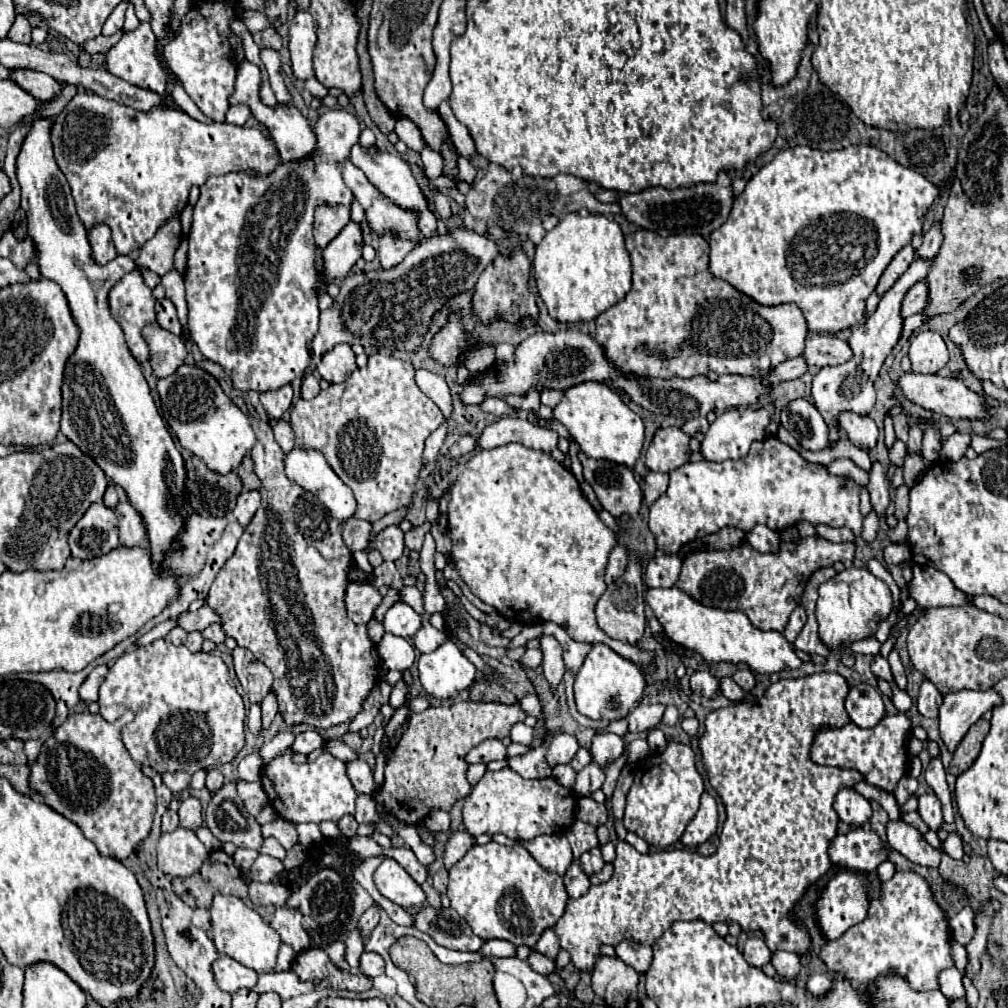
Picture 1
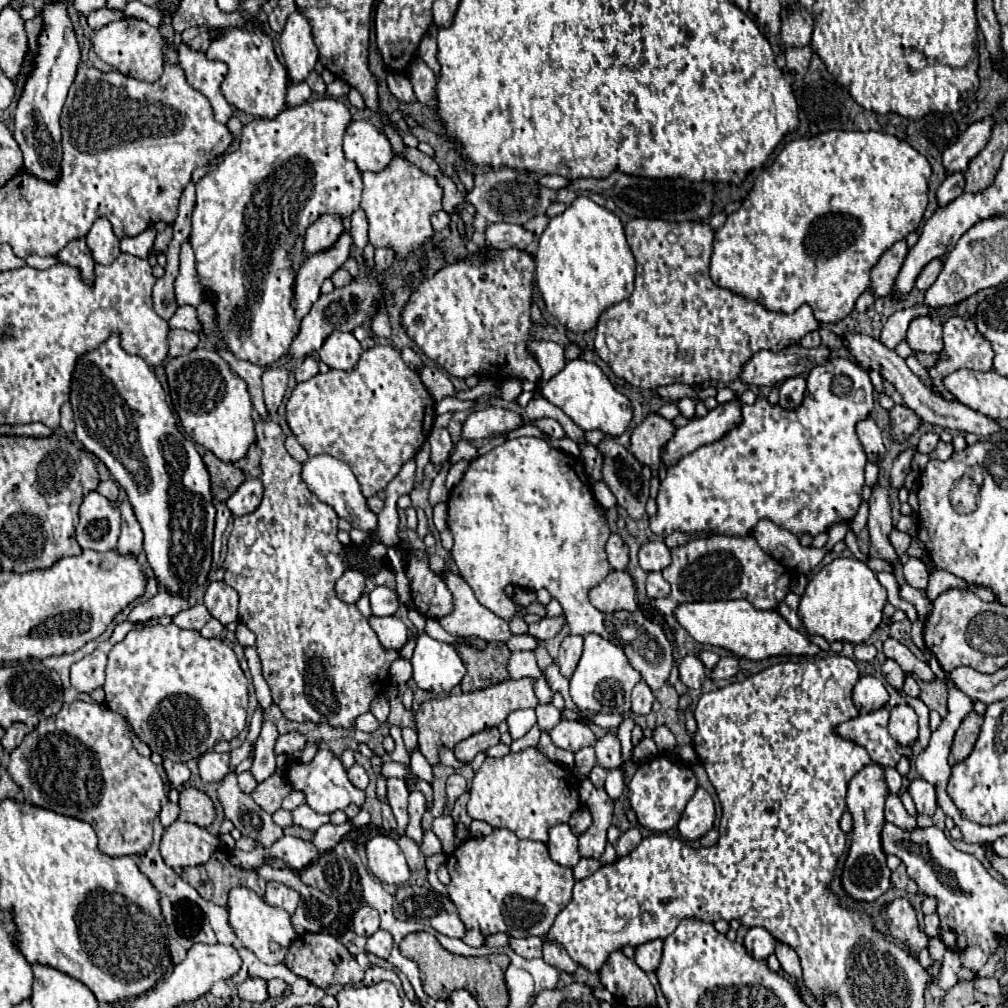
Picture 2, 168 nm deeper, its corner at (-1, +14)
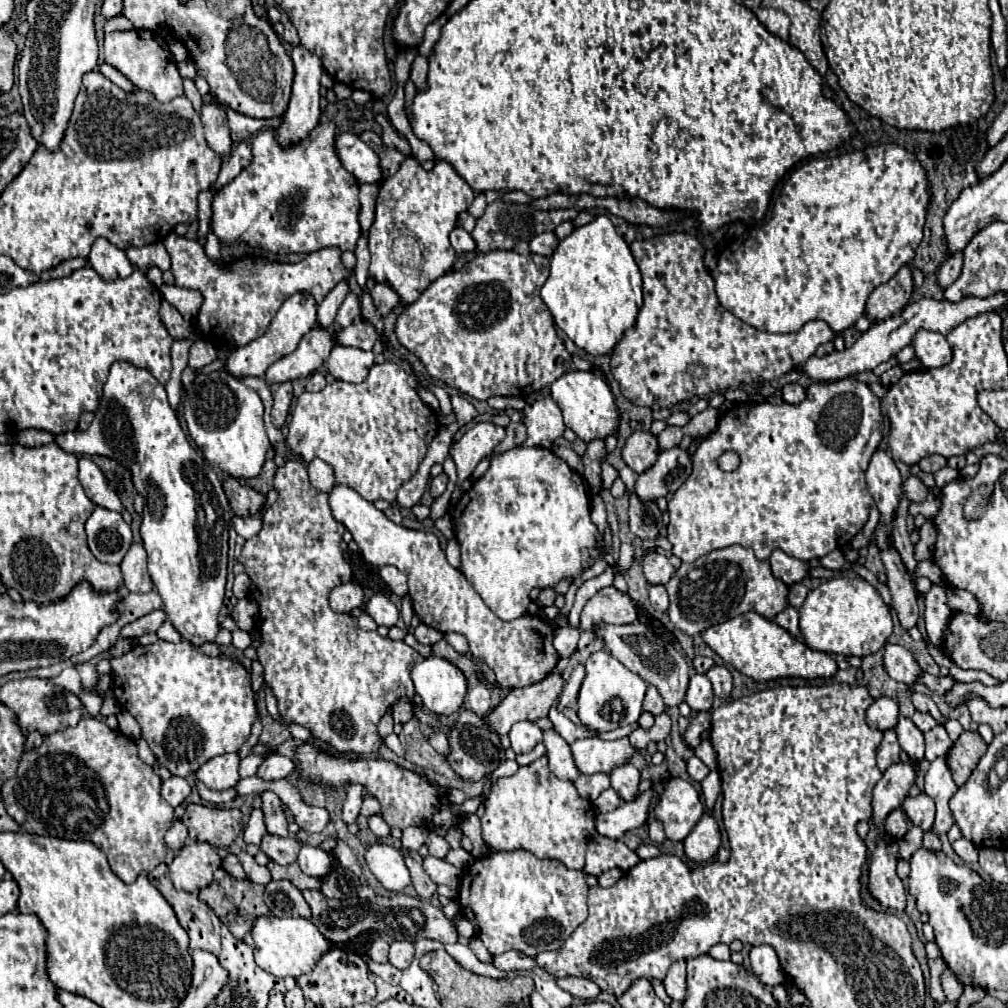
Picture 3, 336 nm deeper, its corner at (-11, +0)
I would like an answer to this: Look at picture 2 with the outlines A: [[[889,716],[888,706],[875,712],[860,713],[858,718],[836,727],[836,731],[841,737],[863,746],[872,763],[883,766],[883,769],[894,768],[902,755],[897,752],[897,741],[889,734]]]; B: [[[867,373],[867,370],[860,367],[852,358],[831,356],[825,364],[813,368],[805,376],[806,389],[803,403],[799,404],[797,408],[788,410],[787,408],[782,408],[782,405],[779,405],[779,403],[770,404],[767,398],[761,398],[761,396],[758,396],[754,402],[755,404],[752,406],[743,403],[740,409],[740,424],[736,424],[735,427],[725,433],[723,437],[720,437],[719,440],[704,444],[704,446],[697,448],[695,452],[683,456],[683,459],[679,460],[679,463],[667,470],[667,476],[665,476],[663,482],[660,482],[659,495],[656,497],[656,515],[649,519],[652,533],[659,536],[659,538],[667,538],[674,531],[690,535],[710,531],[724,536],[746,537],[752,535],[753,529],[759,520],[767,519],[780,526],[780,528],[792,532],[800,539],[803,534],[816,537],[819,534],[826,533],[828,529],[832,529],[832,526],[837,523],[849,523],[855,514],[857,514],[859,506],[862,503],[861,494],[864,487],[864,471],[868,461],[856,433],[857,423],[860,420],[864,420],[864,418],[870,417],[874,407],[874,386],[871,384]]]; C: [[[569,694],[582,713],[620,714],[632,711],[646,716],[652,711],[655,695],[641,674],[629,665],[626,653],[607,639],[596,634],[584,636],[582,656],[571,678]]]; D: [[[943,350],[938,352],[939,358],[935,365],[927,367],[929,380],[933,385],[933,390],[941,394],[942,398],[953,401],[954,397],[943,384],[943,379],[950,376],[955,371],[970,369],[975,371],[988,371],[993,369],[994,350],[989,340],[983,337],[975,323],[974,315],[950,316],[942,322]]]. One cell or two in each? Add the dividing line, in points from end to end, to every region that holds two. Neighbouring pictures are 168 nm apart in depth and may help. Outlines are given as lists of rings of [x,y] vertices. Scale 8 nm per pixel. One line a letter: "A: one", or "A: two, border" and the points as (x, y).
A: one
B: one
C: two, border (642, 679), (631, 691), (631, 710)
D: one

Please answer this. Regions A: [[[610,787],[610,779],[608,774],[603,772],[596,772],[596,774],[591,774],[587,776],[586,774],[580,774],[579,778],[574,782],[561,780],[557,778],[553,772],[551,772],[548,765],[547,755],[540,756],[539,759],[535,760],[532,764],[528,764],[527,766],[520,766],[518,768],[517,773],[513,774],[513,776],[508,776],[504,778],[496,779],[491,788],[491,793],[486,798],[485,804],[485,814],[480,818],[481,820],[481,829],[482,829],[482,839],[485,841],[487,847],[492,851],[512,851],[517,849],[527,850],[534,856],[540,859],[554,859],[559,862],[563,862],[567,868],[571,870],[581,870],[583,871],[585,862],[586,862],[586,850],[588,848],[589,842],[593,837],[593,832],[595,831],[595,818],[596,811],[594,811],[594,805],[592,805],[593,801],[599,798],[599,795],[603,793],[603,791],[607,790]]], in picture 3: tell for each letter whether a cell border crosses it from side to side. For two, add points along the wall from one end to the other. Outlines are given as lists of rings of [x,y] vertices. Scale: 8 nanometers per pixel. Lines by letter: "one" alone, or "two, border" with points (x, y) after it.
A: two, border (574, 783), (576, 791), (582, 797), (592, 802)

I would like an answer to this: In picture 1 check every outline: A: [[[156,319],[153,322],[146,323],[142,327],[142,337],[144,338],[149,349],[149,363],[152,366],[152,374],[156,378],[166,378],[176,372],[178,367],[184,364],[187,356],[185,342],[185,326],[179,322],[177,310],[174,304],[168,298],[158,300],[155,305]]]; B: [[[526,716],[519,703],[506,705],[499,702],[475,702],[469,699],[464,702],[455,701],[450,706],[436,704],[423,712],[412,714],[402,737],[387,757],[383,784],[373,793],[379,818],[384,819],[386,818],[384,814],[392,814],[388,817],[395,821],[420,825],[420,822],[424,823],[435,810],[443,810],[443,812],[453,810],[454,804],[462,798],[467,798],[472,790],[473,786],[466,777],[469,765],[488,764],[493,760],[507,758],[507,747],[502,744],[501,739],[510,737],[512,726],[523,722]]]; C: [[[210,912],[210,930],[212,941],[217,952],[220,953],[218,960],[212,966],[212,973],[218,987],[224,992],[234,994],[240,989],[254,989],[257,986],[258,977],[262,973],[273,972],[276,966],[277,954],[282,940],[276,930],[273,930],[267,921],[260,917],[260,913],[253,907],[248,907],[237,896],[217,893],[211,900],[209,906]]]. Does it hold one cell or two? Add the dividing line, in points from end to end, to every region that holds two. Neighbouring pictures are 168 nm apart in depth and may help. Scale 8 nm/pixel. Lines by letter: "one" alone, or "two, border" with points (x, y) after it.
A: two, border (155, 320), (164, 328), (183, 337)
B: two, border (500, 739), (490, 738), (480, 742), (465, 757), (468, 765)
C: two, border (221, 955), (224, 954), (227, 957), (231, 957), (247, 967), (251, 967), (259, 974)

